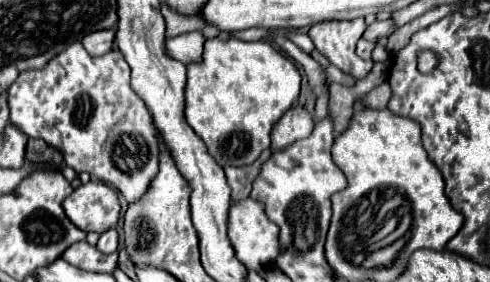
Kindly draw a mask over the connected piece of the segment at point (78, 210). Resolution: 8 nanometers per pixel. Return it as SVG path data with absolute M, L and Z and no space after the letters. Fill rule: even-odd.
M89 180L73 190L61 204L65 216L83 232L105 232L119 220L119 198L105 182Z

